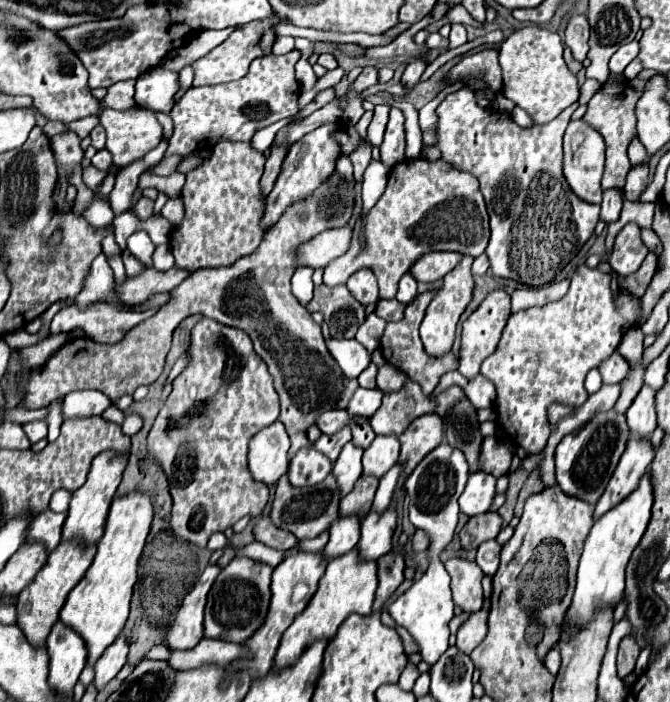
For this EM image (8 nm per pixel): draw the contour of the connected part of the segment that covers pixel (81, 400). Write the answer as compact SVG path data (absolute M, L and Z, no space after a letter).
M84 390L84 392L72 392L62 402L62 418L90 418L90 416L102 416L102 412L110 406L110 400L98 392L98 390Z

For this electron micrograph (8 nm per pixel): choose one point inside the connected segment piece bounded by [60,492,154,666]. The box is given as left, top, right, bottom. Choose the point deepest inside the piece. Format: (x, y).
(97, 608)

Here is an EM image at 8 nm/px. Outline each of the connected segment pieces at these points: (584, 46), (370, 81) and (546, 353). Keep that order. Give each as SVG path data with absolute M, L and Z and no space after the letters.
M572 14L566 26L564 44L572 50L574 58L582 62L588 54L588 36L590 36L590 24L584 14Z
M364 68L362 74L354 80L354 90L362 92L374 84L378 84L378 68Z
M586 264L578 266L578 270L572 276L570 290L562 300L550 302L542 308L528 308L512 314L498 342L496 352L490 358L486 358L486 362L482 364L482 374L494 382L498 392L494 410L498 414L498 424L504 428L504 432L528 454L542 452L550 436L546 408L552 402L566 406L580 406L586 402L588 398L588 392L584 388L586 374L612 356L612 352L622 340L624 334L622 326L630 324L634 328L638 314L640 314L640 300L632 300L628 294L620 294L618 300L612 300L610 274L604 274L598 268L588 268Z

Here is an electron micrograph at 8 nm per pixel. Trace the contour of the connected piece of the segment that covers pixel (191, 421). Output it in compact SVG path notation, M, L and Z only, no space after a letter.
M200 318L192 330L188 352L192 356L190 364L174 380L174 388L160 408L160 414L148 434L148 450L160 462L170 482L170 494L174 500L170 518L172 530L180 538L206 548L210 534L232 528L244 516L262 518L262 510L270 500L270 492L264 484L250 478L246 454L250 438L276 422L280 406L278 394L272 386L272 376L266 364L254 352L246 332L226 328L208 318Z

